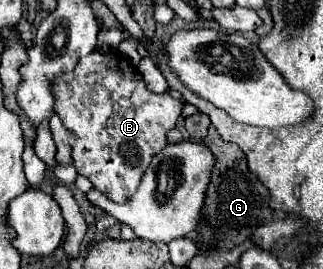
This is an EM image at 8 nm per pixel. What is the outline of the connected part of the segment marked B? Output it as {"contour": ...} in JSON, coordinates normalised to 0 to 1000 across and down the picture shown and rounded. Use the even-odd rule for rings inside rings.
{"contour":[[[279,197],[241,227],[229,271],[180,286],[167,346],[180,346],[167,413],[229,494],[223,591],[241,651],[272,658],[341,747],[396,747],[477,569],[514,539],[514,494],[539,480],[570,383],[520,346],[483,353],[458,338],[433,264],[372,197],[353,197],[353,212]]]}

